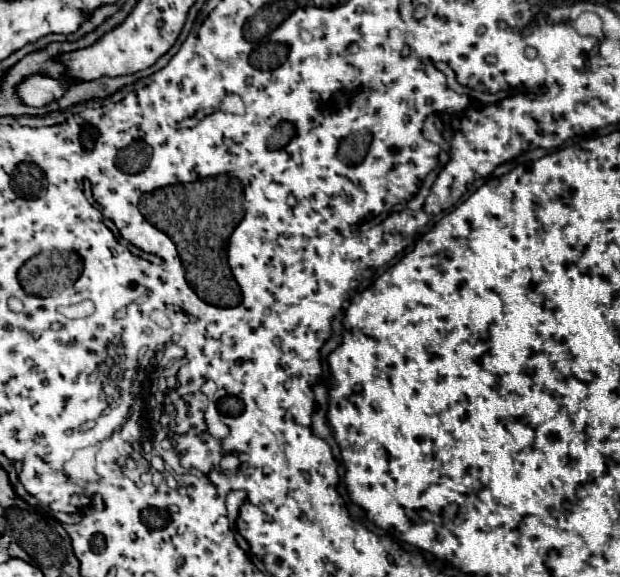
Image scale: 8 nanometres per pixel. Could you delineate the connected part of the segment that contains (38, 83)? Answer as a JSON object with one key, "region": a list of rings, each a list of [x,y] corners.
{"region":[[[42,74],[30,76],[18,86],[18,94],[28,106],[46,106],[48,102],[60,98],[68,86],[68,80],[50,80]]]}

